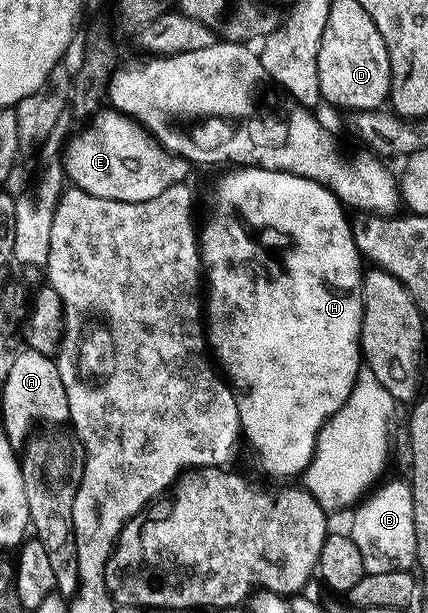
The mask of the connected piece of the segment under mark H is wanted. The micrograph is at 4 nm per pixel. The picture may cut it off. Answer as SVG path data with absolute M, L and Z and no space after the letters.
M239 165L220 181L215 187L215 204L211 207L211 216L207 219L207 224L201 227L198 232L199 258L202 260L202 270L205 272L205 338L209 344L210 350L215 351L214 358L219 358L218 366L221 368L222 374L225 376L230 388L235 393L235 400L239 406L239 425L241 435L244 440L251 442L253 450L259 454L259 459L263 462L265 470L273 475L299 475L302 476L306 472L307 466L311 463L311 454L315 452L315 436L323 427L324 423L331 418L333 413L337 413L337 409L341 409L341 405L345 405L345 401L349 397L349 393L355 384L355 378L359 375L361 366L361 336L363 333L363 276L365 274L365 263L361 258L357 245L353 241L353 233L351 232L351 219L345 210L344 204L340 203L332 191L314 183L311 179L303 179L301 176L291 175L289 172L270 171L256 166Z

